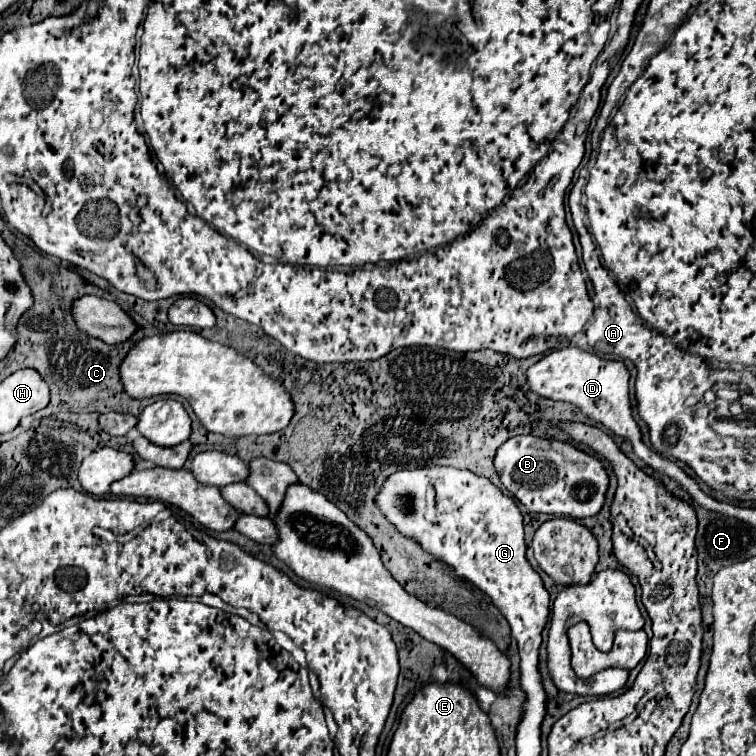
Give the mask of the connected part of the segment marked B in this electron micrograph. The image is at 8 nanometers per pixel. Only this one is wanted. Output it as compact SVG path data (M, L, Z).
M533 435L511 437L497 449L493 463L505 489L533 513L583 519L597 515L603 507L609 479L601 461L571 447L569 443Z

